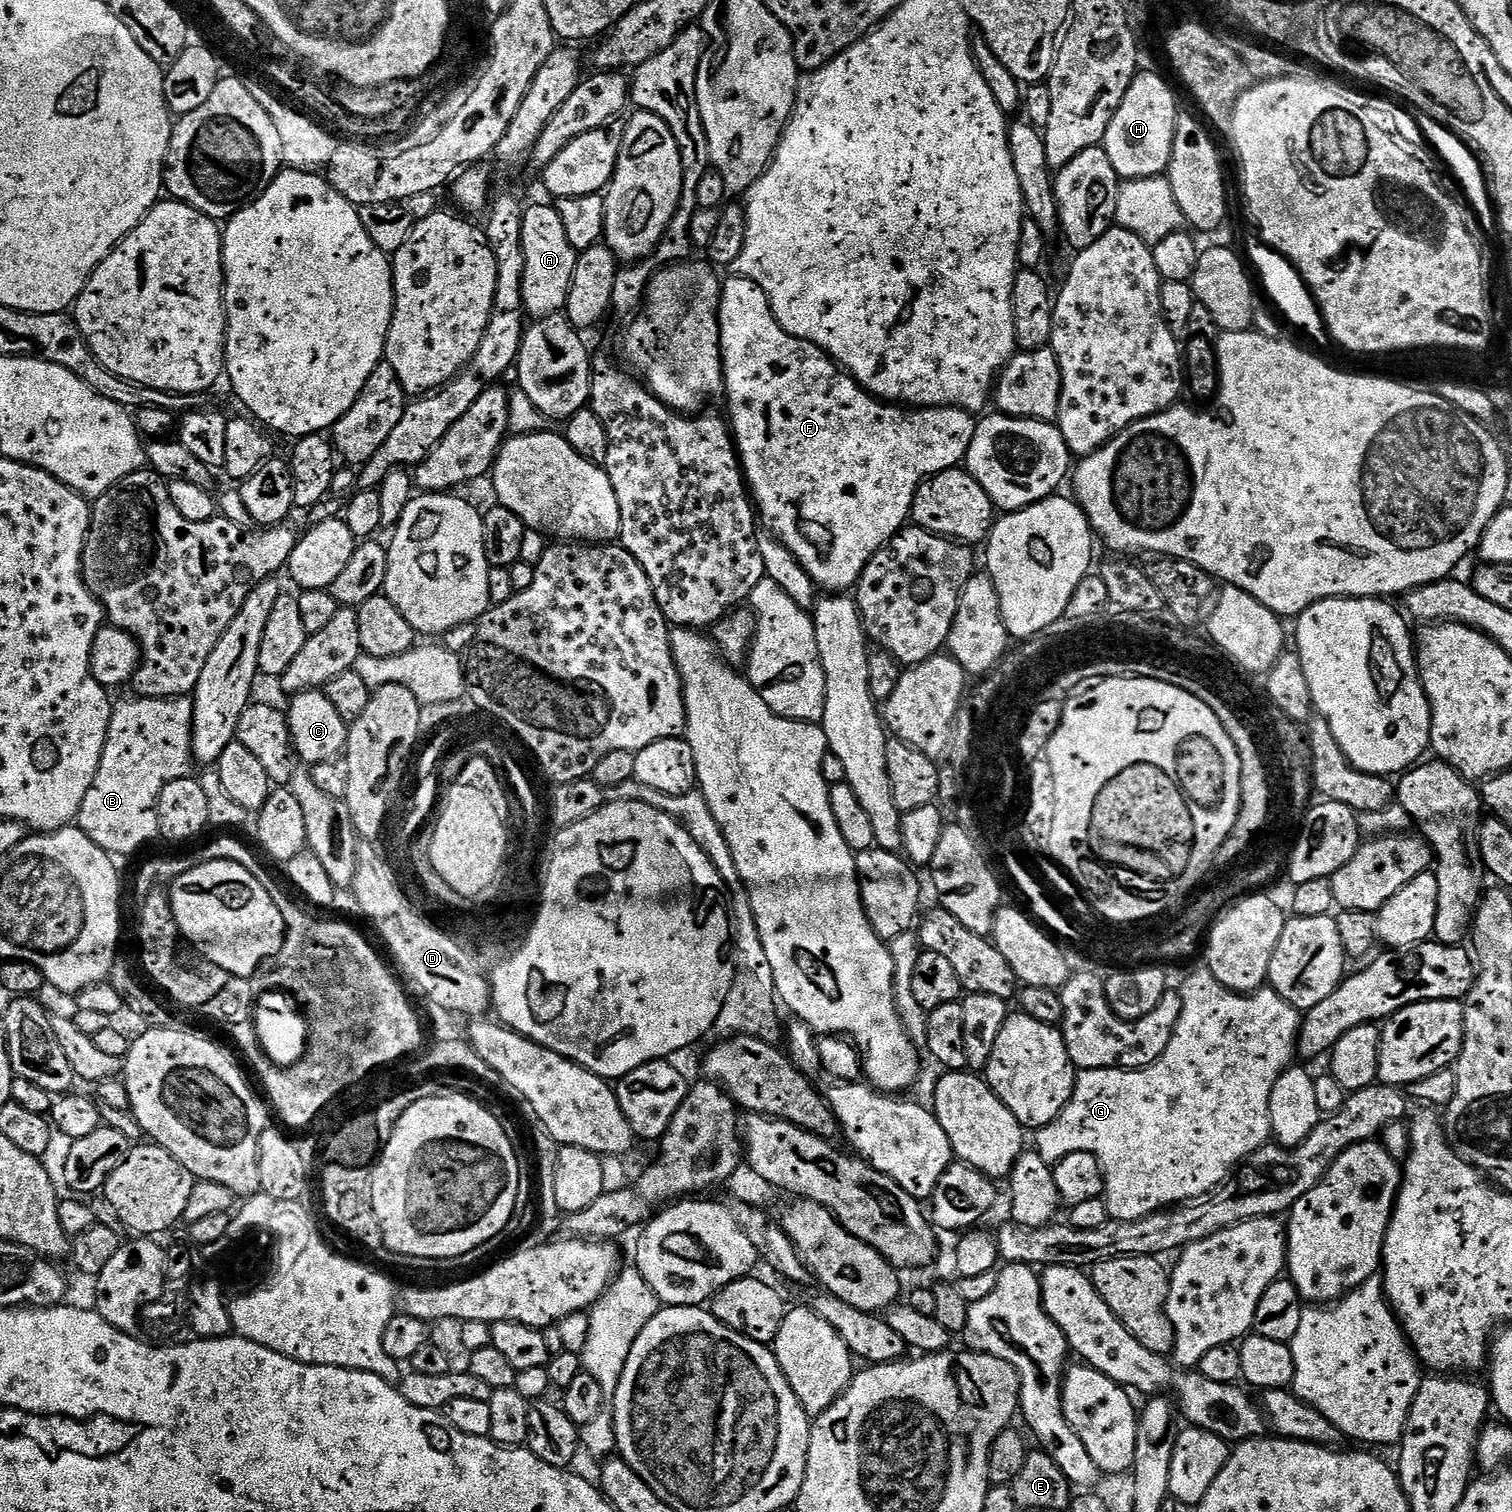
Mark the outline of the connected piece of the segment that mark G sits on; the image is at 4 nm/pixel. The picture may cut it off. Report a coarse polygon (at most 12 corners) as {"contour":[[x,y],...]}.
{"contour":[[1200,966],[1170,1046],[1083,1070],[1034,1150],[1094,1154],[1113,1220],[1273,1139],[1301,1009]]}

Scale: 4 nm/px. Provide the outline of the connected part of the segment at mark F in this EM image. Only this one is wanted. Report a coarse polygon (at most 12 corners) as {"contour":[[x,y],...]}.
{"contour":[[721,286],[723,395],[763,531],[855,589],[965,408],[871,396]]}

